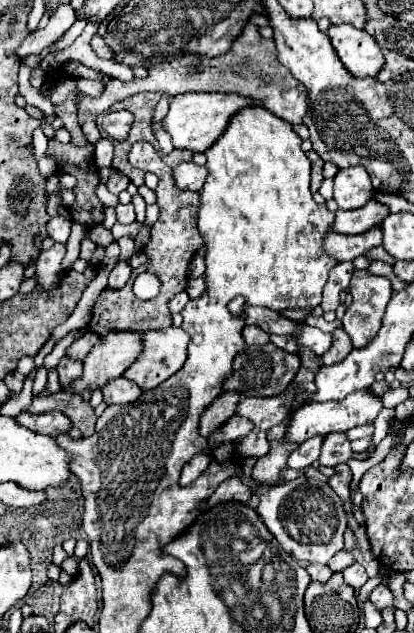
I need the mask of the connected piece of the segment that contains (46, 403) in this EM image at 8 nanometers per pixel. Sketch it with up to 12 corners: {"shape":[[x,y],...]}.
{"shape":[[43,389],[31,413],[59,411],[83,437],[95,431],[95,411],[79,395]]}

